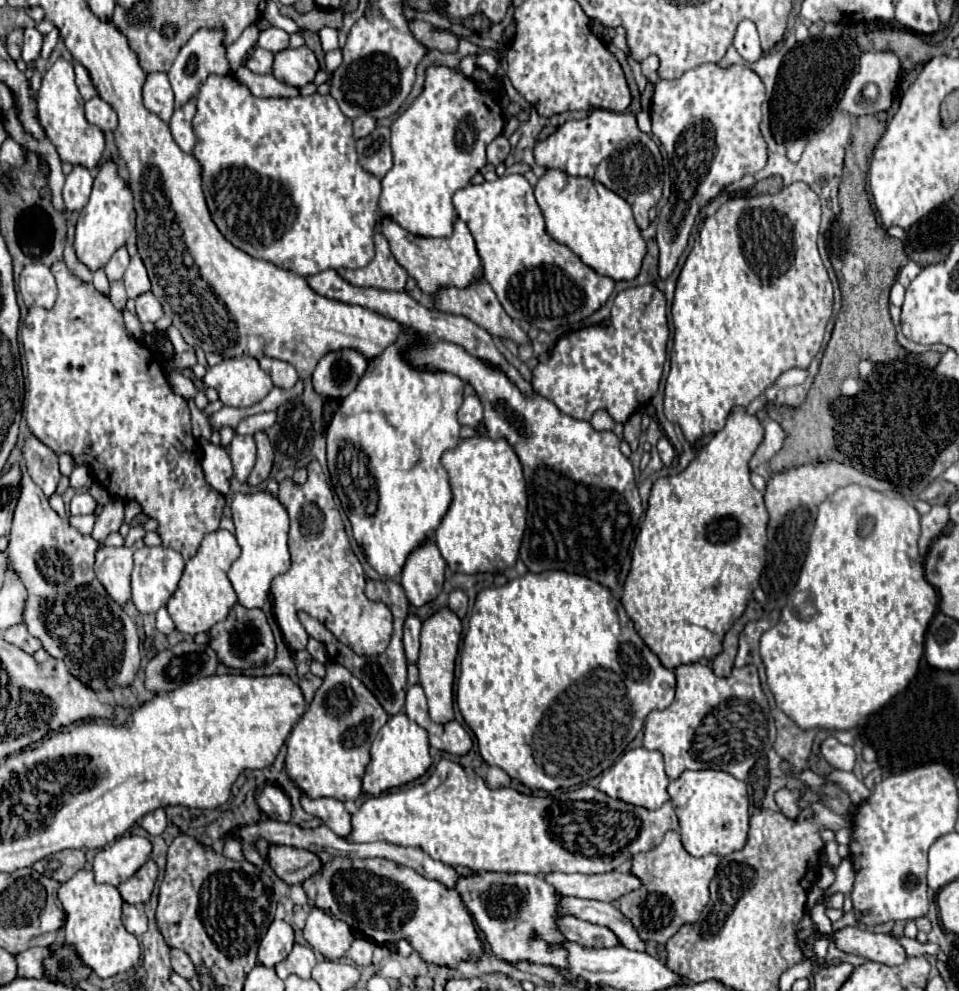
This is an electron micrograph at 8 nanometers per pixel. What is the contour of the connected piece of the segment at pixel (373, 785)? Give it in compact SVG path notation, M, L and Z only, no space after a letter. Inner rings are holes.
M397 713L389 717L389 721L377 733L371 745L371 761L363 775L363 791L367 795L381 795L393 787L407 785L427 773L433 759L429 755L429 739L427 731L413 723L405 713Z

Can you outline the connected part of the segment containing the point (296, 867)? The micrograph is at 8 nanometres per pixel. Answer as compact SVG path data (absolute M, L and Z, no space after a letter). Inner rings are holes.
M271 845L269 847L269 865L275 871L275 875L279 879L283 879L287 885L299 885L305 879L313 877L321 869L323 863L311 851Z

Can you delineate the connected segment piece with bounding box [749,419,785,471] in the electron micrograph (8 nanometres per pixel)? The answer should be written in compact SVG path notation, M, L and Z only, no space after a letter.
M767 419L767 421L763 423L763 427L765 427L765 437L763 437L761 445L757 447L753 459L749 461L751 471L753 471L757 465L761 465L761 463L769 463L769 459L771 459L771 457L781 449L783 439L785 439L785 431L781 429L779 423Z

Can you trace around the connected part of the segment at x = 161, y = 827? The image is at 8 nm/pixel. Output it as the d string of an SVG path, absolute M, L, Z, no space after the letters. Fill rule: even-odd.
M155 809L155 811L147 813L143 817L141 825L143 825L143 829L149 835L161 835L165 831L165 825L167 825L167 821L165 821L165 809Z

